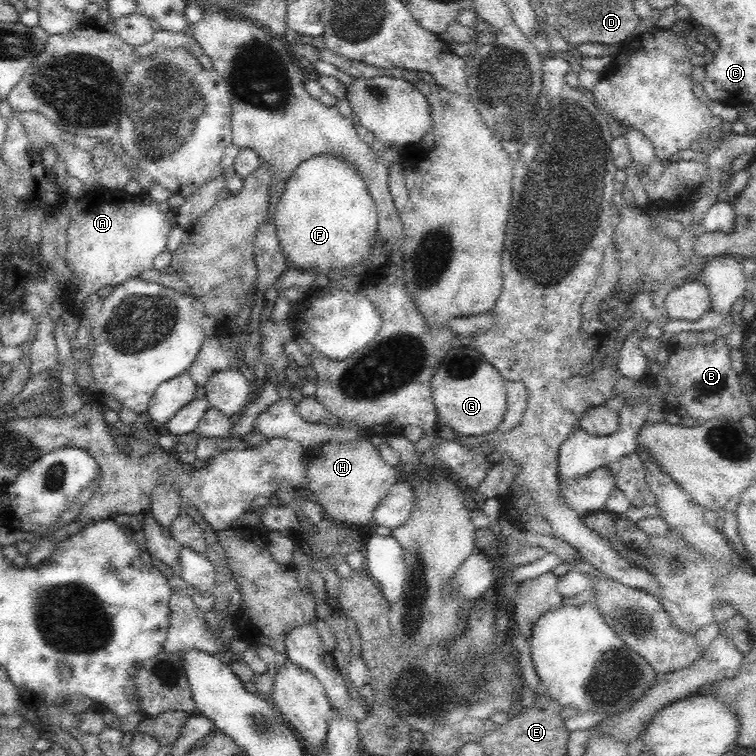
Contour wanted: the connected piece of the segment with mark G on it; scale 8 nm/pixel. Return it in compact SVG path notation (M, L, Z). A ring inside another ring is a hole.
M455 341L438 363L432 382L432 399L437 416L458 436L486 436L494 432L507 411L507 380L472 346Z

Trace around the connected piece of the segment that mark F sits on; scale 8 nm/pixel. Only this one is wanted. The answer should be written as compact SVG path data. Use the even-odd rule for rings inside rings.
M332 154L314 156L298 166L296 172L290 176L273 214L276 237L280 241L288 266L304 272L326 274L331 278L333 272L341 270L348 272L352 268L356 269L356 266L362 266L360 262L368 261L369 252L374 246L374 238L378 235L378 221L374 199L358 169Z

